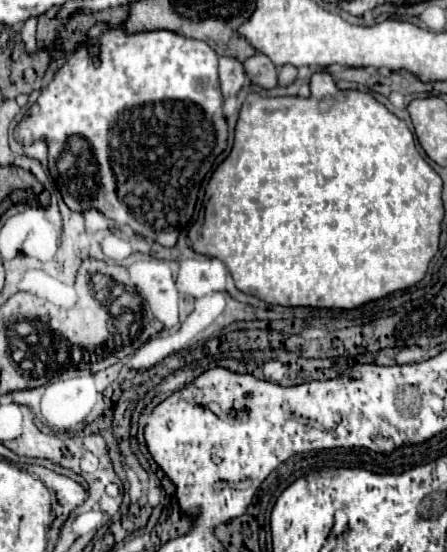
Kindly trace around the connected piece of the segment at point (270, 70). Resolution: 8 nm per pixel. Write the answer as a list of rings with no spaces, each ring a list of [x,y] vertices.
[[[257,52],[255,56],[249,56],[243,62],[243,66],[255,84],[259,84],[263,88],[275,88],[277,86],[277,66],[269,60],[269,56]]]

